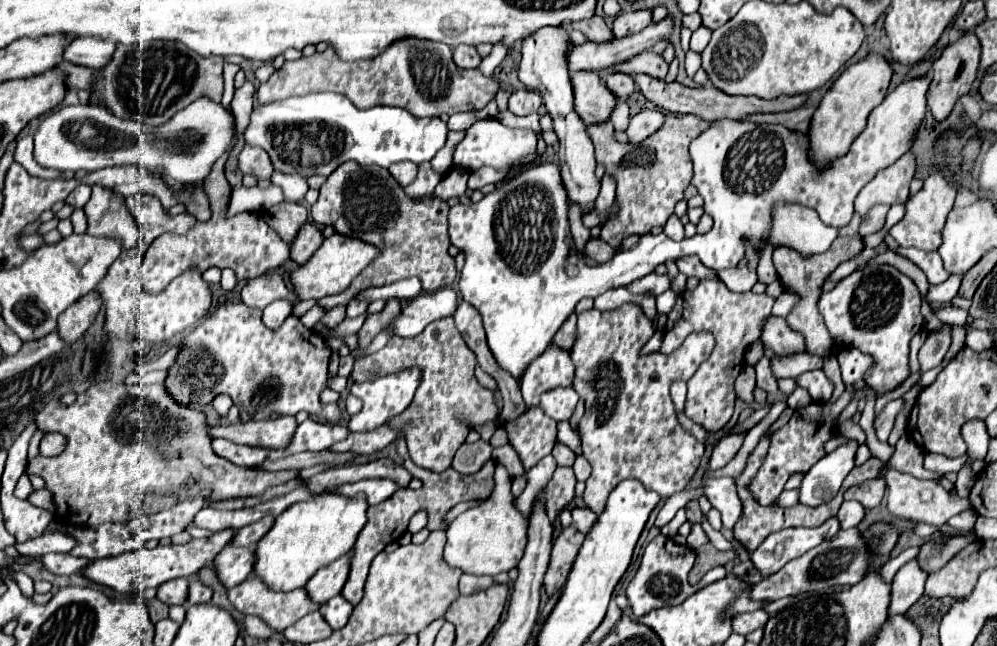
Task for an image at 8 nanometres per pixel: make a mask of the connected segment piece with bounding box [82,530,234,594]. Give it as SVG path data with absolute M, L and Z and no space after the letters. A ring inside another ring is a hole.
M226 530L226 532L216 532L212 534L210 538L204 538L204 540L190 540L188 544L158 544L154 550L148 550L148 548L140 548L140 550L134 550L134 552L126 552L126 554L118 554L114 558L100 558L100 560L94 560L90 562L82 574L96 582L96 584L102 584L102 586L108 586L116 592L122 592L122 594L134 594L134 592L142 592L146 588L158 588L160 584L172 580L172 578L186 578L186 576L192 576L196 574L200 568L208 566L212 562L212 558L224 548L228 546L228 542L232 540L232 530Z

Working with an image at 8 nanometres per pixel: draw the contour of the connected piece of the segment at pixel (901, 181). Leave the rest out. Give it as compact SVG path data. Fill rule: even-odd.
M904 154L898 162L892 166L880 170L858 194L856 198L856 214L860 218L866 218L868 212L876 204L902 204L908 198L908 186L914 178L914 156Z

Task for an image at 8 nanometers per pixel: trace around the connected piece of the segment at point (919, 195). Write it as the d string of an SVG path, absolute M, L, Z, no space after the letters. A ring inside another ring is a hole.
M940 172L928 176L924 180L924 186L920 192L916 192L914 196L910 196L904 204L906 212L904 212L904 218L894 224L888 234L898 242L898 246L902 248L920 248L924 252L934 252L938 246L940 246L940 232L946 224L946 218L954 206L954 200L956 200L956 188L950 186L944 176Z

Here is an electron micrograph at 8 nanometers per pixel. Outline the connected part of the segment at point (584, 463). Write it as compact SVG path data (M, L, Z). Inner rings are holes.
M578 456L576 462L574 462L574 474L576 474L576 478L578 478L580 482L584 482L584 480L590 476L590 472L592 472L592 468L590 468L588 460L586 460L584 456Z

